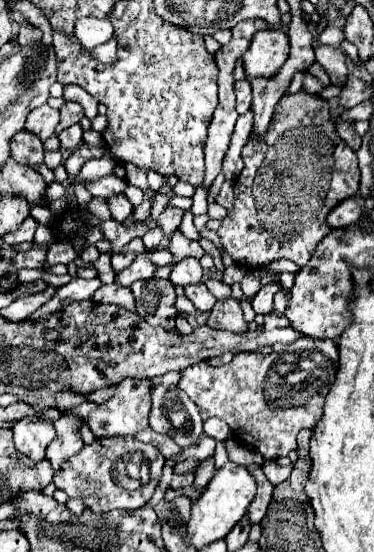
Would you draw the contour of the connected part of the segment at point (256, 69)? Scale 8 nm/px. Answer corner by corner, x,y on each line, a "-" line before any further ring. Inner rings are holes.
262,30
254,34
254,40
244,54
246,78
272,76
280,70
280,64
288,58
288,38
282,30

